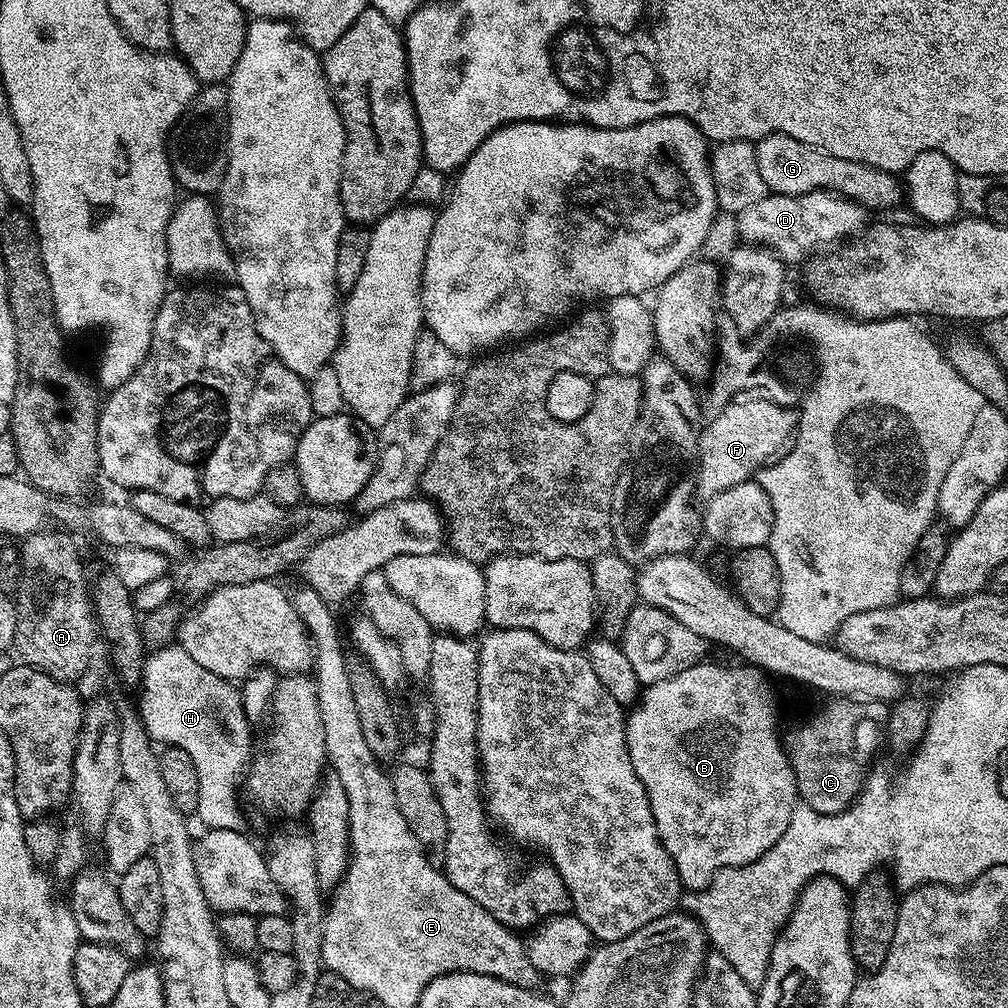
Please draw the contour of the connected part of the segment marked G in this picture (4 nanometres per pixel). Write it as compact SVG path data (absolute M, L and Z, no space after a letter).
M774 132L755 141L758 170L769 193L778 196L801 196L807 192L835 192L852 200L865 210L892 208L902 200L902 180L897 173L878 170L862 162L834 158L820 148L798 142L794 138Z

